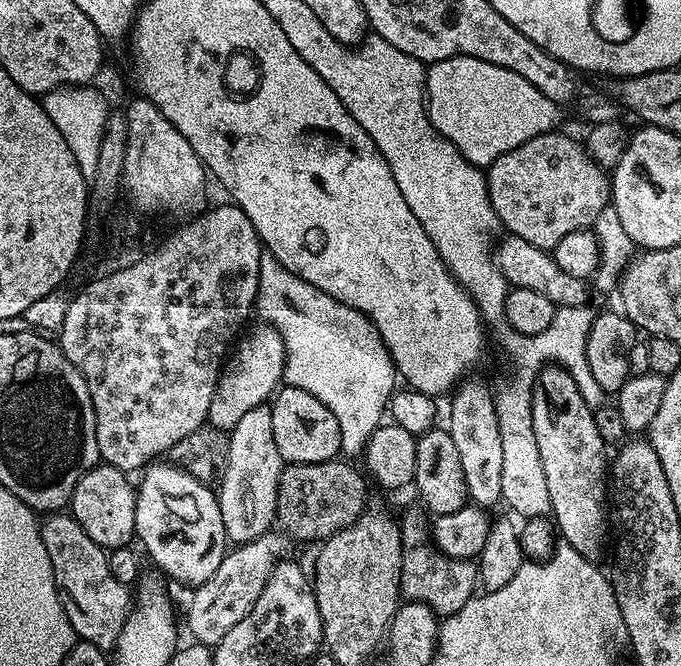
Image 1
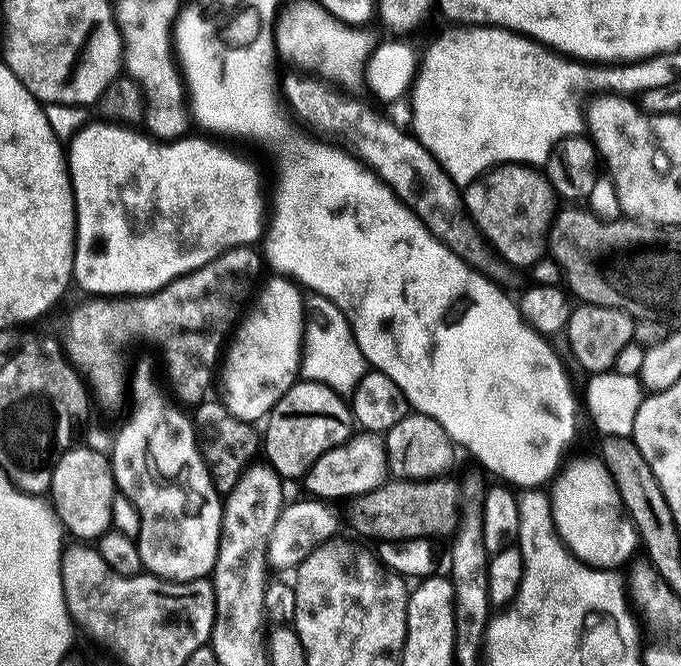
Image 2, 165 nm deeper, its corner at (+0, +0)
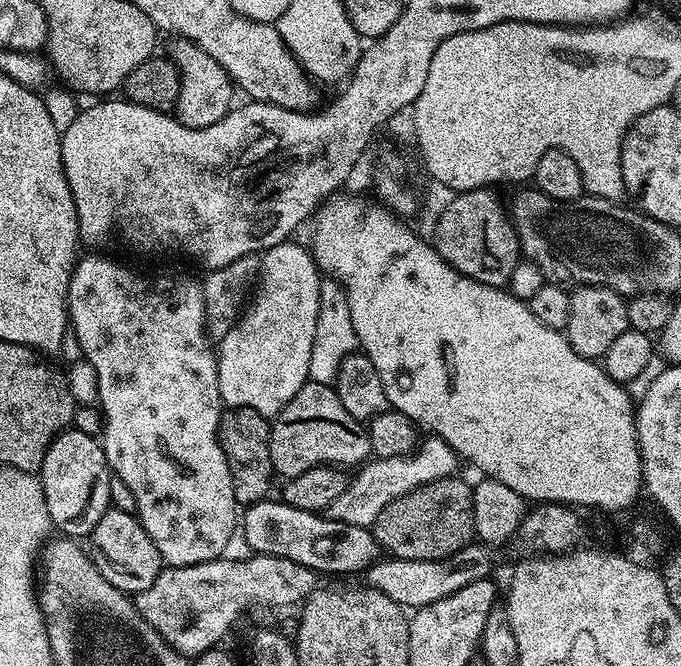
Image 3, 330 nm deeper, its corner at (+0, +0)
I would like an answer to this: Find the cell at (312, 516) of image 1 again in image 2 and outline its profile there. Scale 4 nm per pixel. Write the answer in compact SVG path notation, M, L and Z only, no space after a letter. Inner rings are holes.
M392 478L366 494L351 497L348 520L357 532L355 535L369 536L375 542L432 538L435 532L445 538L451 537L460 522L462 501L457 481L448 479L452 478L418 481Z

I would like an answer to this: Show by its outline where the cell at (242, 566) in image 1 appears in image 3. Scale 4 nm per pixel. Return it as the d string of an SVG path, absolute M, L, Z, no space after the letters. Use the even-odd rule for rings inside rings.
M430 436L417 450L407 456L391 456L388 459L380 457L367 461L352 480L347 483L343 492L335 497L328 505L327 517L331 520L342 521L348 525L361 525L369 528L375 524L378 514L400 497L404 497L412 489L440 479L449 479L460 463L456 452L443 439Z

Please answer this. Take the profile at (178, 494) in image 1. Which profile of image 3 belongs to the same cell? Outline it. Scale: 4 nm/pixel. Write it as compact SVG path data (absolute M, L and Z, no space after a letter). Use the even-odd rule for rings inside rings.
M84 256L77 259L72 270L72 281L68 287L68 314L70 328L76 331L76 340L84 351L86 359L92 363L96 371L96 392L100 395L100 404L104 407L104 457L108 459L109 469L132 491L136 499L135 515L140 517L140 524L150 534L154 546L160 551L160 559L165 565L173 568L201 564L225 555L224 547L232 536L232 531L238 528L238 508L236 512L236 495L238 489L232 479L232 467L228 464L226 454L220 445L220 417L222 401L220 398L220 383L216 374L218 363L217 353L208 345L204 337L204 312L206 316L206 298L202 288L188 276L143 276L132 268L123 268L116 260L108 256Z

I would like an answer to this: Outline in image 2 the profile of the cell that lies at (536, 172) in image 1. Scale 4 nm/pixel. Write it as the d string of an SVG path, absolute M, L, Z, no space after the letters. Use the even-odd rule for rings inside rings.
M497 164L465 187L463 199L468 214L474 220L480 232L489 238L493 249L509 265L532 264L543 258L550 248L550 233L558 215L556 200L558 193L552 187L551 180L539 167L527 164Z

